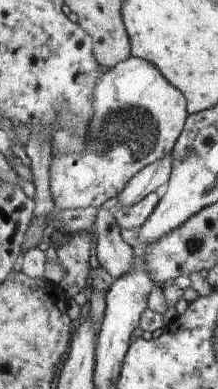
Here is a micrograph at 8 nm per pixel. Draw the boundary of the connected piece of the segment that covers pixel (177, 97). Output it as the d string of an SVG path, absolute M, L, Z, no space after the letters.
M134 55L111 67L94 87L94 119L84 153L50 160L53 198L61 210L100 207L119 196L145 167L170 155L189 117L187 99L154 63Z

